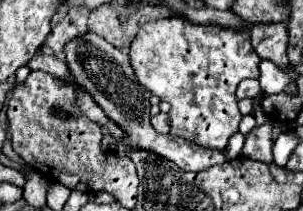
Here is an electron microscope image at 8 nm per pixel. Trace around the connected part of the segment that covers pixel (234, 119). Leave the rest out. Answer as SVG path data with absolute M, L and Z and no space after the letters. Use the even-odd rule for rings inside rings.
M185 17L157 19L143 25L131 43L129 57L139 83L171 103L171 135L205 149L223 149L227 139L237 133L243 115L237 107L235 89L243 79L259 77L261 63L247 31L195 25Z

